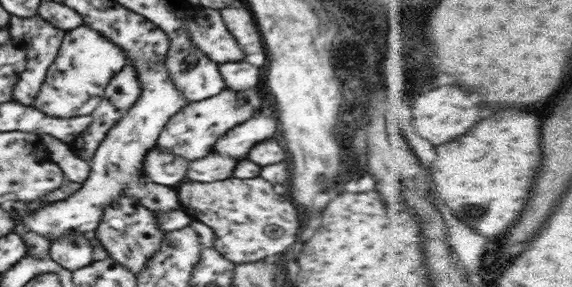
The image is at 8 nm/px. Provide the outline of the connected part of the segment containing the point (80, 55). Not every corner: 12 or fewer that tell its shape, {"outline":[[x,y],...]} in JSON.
{"outline":[[88,27],[66,32],[34,99],[50,117],[98,112],[128,63]]}

